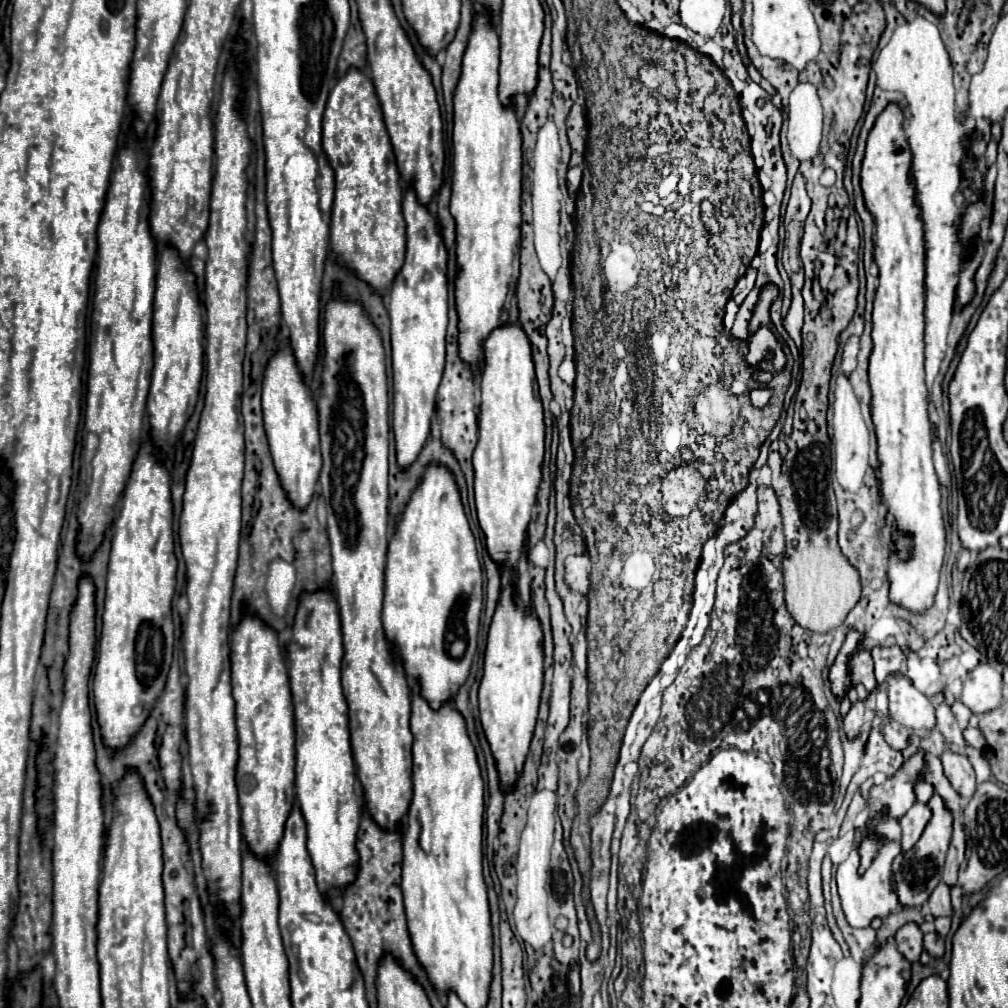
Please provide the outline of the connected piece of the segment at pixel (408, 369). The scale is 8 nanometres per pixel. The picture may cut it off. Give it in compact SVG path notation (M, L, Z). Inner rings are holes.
M408 190L402 204L404 222L406 222L406 262L398 272L392 292L390 292L390 332L392 332L392 380L394 380L394 408L392 408L392 432L396 442L396 460L400 468L408 468L416 462L424 442L430 436L432 414L436 410L436 390L444 372L444 338L448 326L448 280L446 280L446 264L448 252L444 240L440 236L438 222L430 216L428 208L418 204L414 190Z

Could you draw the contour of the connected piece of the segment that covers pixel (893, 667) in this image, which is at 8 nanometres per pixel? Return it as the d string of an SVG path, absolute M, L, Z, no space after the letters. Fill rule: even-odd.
M872 648L872 660L874 660L874 674L876 674L876 682L884 682L890 674L898 672L900 664L904 662L904 652L898 648Z

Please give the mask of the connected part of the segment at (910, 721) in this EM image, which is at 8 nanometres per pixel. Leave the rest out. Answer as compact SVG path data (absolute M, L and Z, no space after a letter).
M892 676L888 684L888 700L890 700L890 716L912 730L932 730L934 720L934 704L924 696L908 678Z

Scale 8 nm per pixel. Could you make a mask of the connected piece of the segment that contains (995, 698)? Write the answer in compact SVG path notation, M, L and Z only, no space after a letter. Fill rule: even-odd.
M978 664L968 672L960 700L974 714L998 708L1002 702L1002 674L990 664Z

